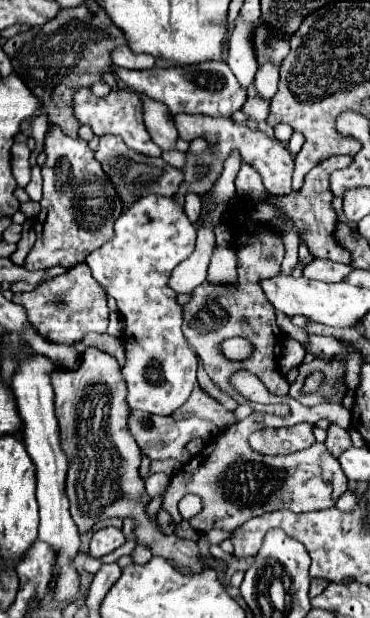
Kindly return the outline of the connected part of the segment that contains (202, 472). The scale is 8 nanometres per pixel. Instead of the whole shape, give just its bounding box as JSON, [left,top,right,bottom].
[162,395,351,533]

